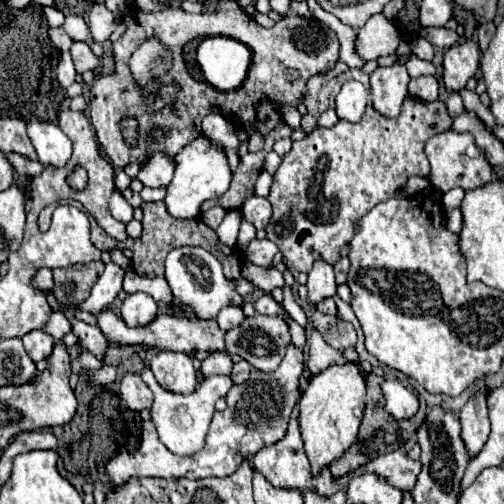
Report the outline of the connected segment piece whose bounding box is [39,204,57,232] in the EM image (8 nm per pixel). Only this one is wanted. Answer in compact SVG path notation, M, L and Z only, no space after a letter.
M51 204L51 206L47 206L47 208L41 210L41 214L39 214L39 230L41 232L49 230L49 226L51 226L51 214L53 214L55 208L57 208L57 204Z

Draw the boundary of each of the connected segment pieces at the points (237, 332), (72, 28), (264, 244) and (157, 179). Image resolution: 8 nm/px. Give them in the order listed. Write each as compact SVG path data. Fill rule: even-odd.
M255 314L251 318L245 318L241 326L229 330L225 342L227 342L227 352L231 356L233 354L241 356L243 360L247 360L257 370L275 372L277 366L281 364L283 356L285 356L285 348L291 342L291 336L289 336L289 326L285 324L285 320L281 320L281 316Z
M75 14L65 16L63 28L65 28L65 32L67 32L73 40L87 40L87 38L89 38L89 26L87 26L87 22L83 20L83 16L75 16Z
M253 238L249 242L249 248L247 248L247 260L257 264L257 266L271 266L273 262L273 256L277 254L277 246L271 242L271 240L259 240L259 238Z
M155 152L153 156L149 156L145 164L141 164L137 178L141 180L143 186L151 188L167 186L173 178L173 160L165 152Z

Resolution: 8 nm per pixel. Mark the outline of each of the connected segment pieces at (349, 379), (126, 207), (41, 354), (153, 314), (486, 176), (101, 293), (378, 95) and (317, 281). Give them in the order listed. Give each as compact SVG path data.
M347 362L343 366L329 366L313 376L299 400L301 434L305 442L305 454L311 462L313 474L319 474L323 466L329 466L349 448L359 432L359 424L365 410L365 378L361 366Z
M119 190L113 192L113 196L111 196L111 200L109 200L109 208L111 208L111 214L113 214L117 220L125 222L125 224L127 224L129 220L133 220L133 206L121 196Z
M33 330L23 336L23 346L33 362L45 360L53 352L53 344L55 344L55 338L43 330Z
M143 292L129 294L121 306L121 318L131 328L151 324L157 318L157 314L159 314L157 302L149 294L143 294Z
M453 130L441 132L441 134L427 140L425 154L427 154L427 160L431 164L429 180L441 192L447 192L447 190L451 190L455 186L473 188L473 186L485 184L485 182L495 178L493 168L485 160L481 148L477 148L477 142L473 140L471 132L453 132Z
M109 262L105 266L105 272L99 276L97 284L91 290L91 296L79 306L87 312L99 312L101 308L107 308L119 294L119 286L123 282L123 268L117 266L115 262Z
M393 64L389 68L377 68L371 74L371 96L373 96L373 106L377 112L381 112L387 118L393 118L401 110L401 102L409 96L407 92L407 82L409 74L405 66Z
M317 260L309 272L307 280L307 290L309 290L309 304L315 306L319 300L327 296L335 296L337 284L333 276L333 266L325 260Z

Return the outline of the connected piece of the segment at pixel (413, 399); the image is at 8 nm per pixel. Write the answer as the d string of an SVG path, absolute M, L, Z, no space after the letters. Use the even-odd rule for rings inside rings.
M385 380L381 384L381 390L385 394L385 408L395 420L407 420L417 414L419 410L419 400L417 396L405 388L399 380Z

